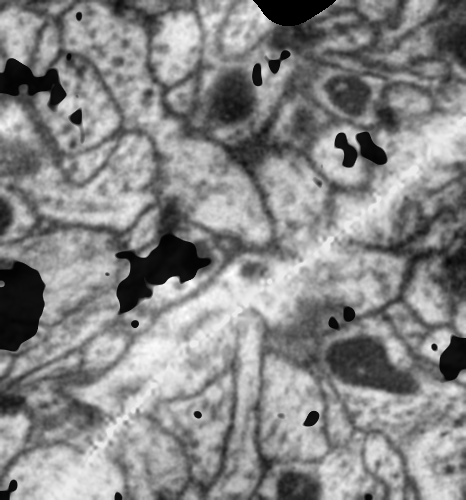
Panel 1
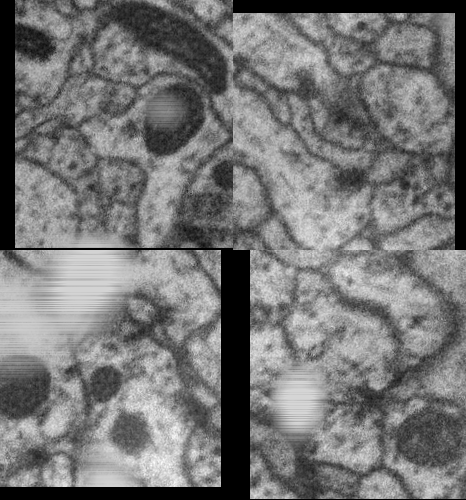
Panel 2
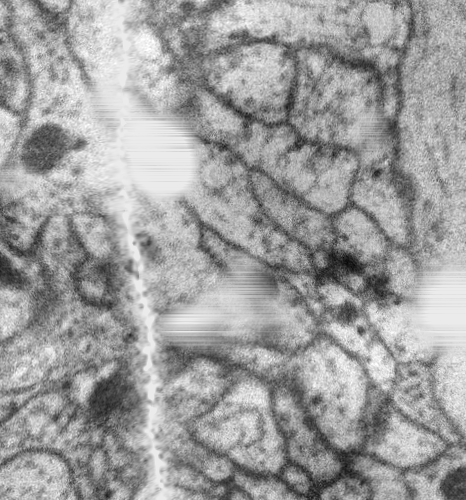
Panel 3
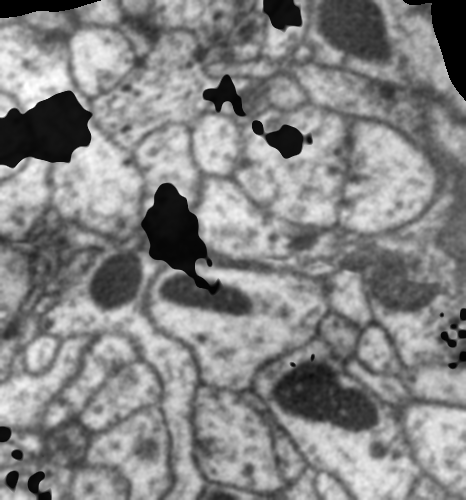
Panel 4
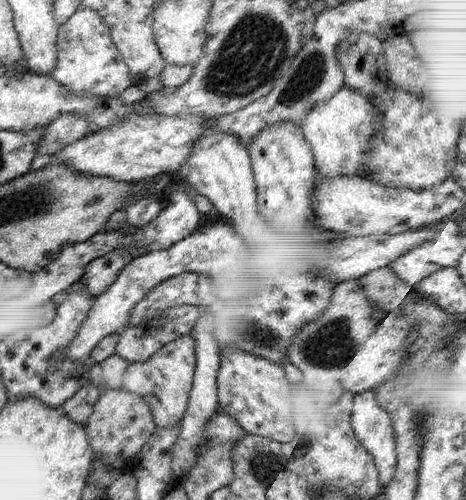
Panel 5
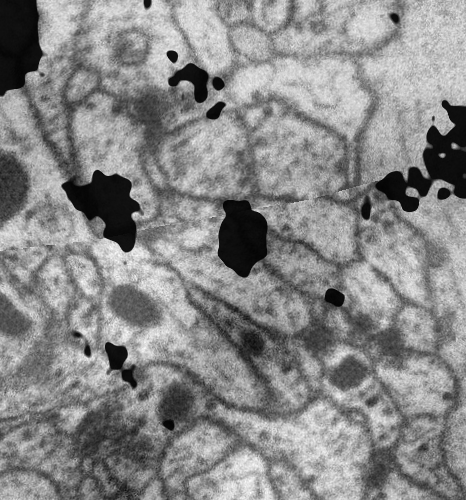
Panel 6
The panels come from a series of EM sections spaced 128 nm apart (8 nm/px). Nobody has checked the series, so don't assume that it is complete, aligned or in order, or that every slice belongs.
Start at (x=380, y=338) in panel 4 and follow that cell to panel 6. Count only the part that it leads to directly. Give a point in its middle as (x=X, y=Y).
(x=368, y=297)

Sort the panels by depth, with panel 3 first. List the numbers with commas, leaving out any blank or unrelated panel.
3, 6, 2, 4, 1, 5

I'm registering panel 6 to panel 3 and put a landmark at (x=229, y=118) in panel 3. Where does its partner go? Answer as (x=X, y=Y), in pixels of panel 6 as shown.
(x=166, y=192)

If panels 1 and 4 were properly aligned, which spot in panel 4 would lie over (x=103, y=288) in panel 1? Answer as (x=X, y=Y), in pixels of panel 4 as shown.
(x=31, y=301)

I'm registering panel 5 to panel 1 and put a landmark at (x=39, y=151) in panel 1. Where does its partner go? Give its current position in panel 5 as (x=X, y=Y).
(x=32, y=98)

